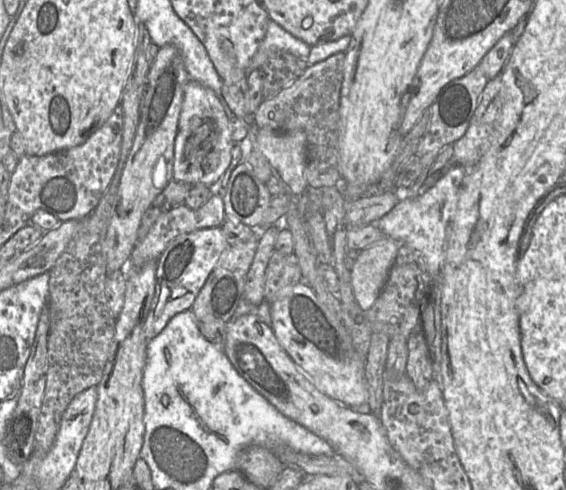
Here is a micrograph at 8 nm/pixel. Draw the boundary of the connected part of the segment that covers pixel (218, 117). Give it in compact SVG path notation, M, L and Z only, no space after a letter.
M189 80L184 89L175 138L173 180L192 187L203 184L212 189L218 188L220 179L230 165L234 144L229 118L216 93L196 81Z

